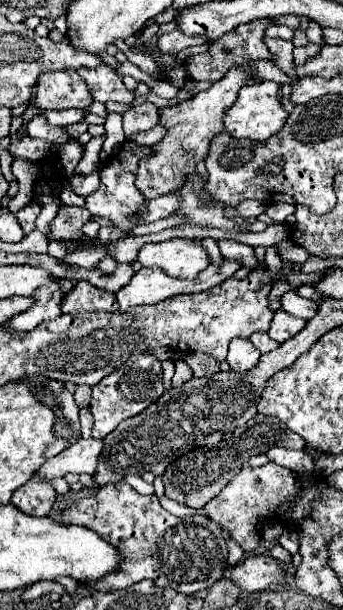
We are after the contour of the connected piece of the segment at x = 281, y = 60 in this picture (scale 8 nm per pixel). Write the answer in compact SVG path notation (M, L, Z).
M265 38L271 54L273 54L273 62L291 76L291 86L295 86L299 82L297 74L295 74L295 66L293 66L293 42L285 42L281 38Z

